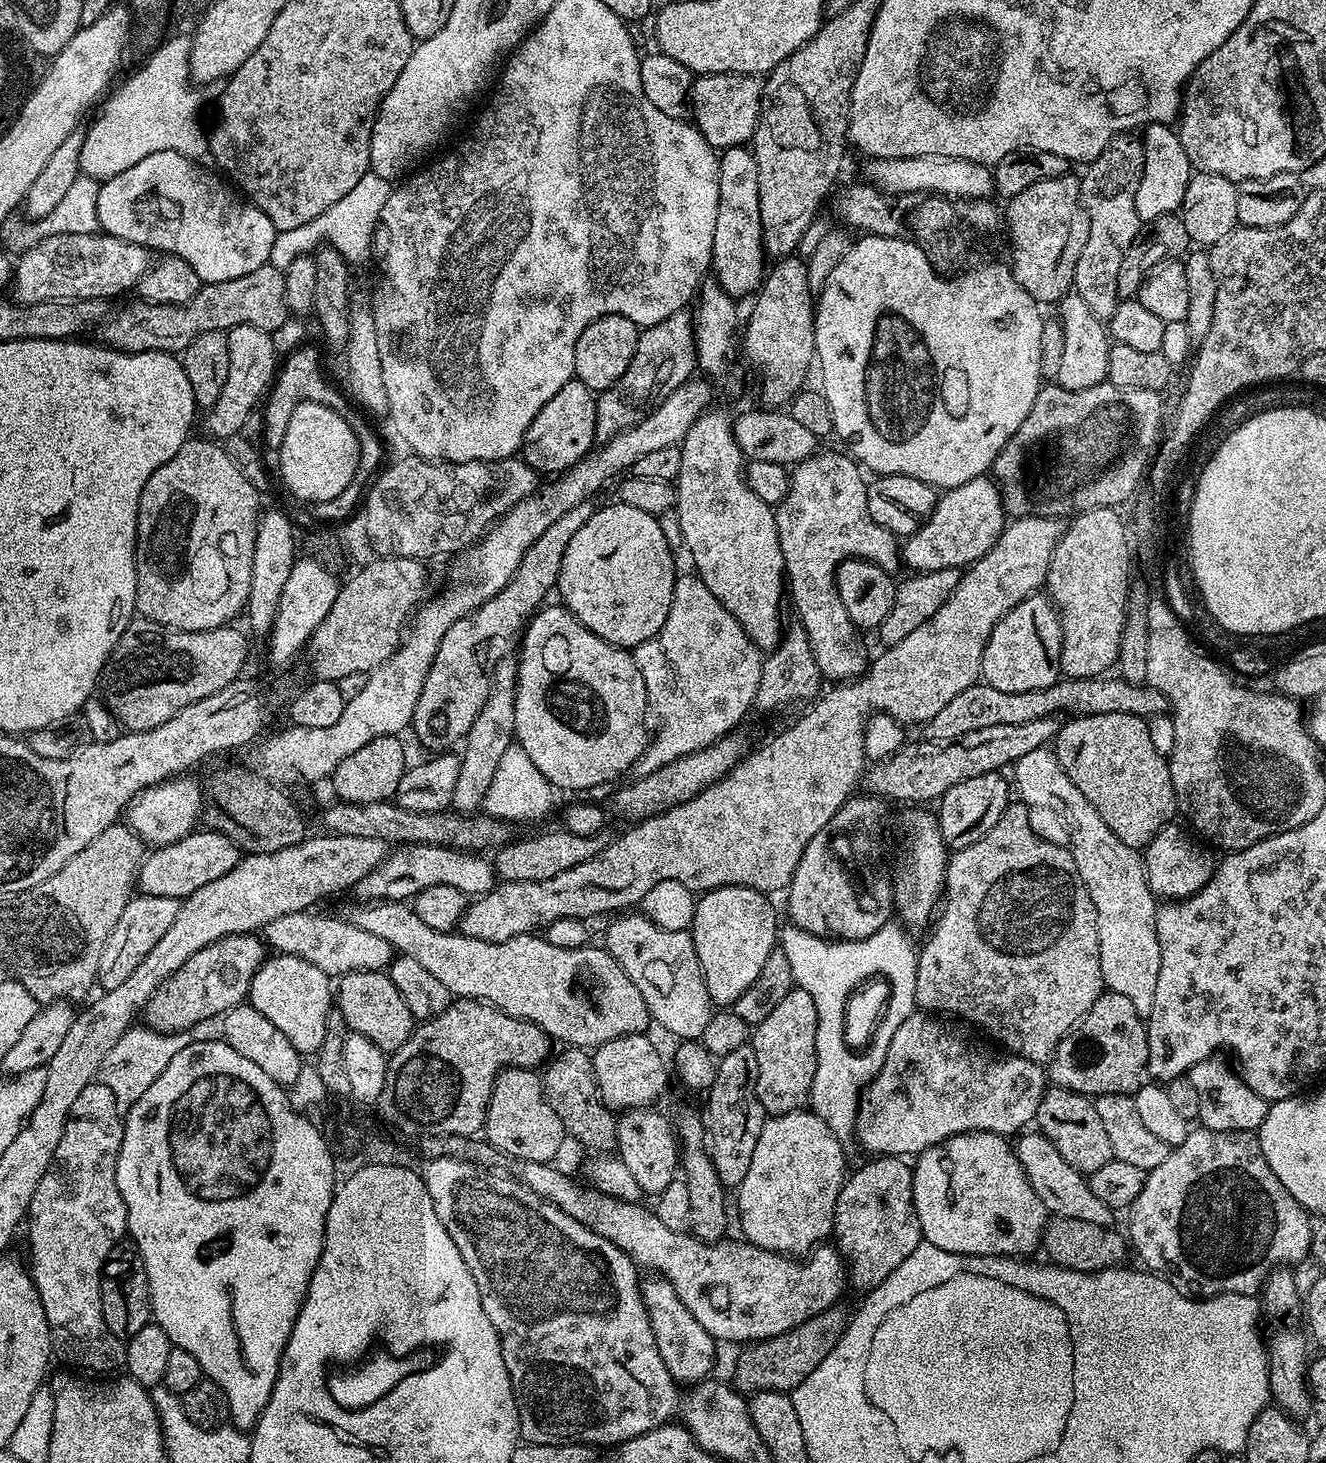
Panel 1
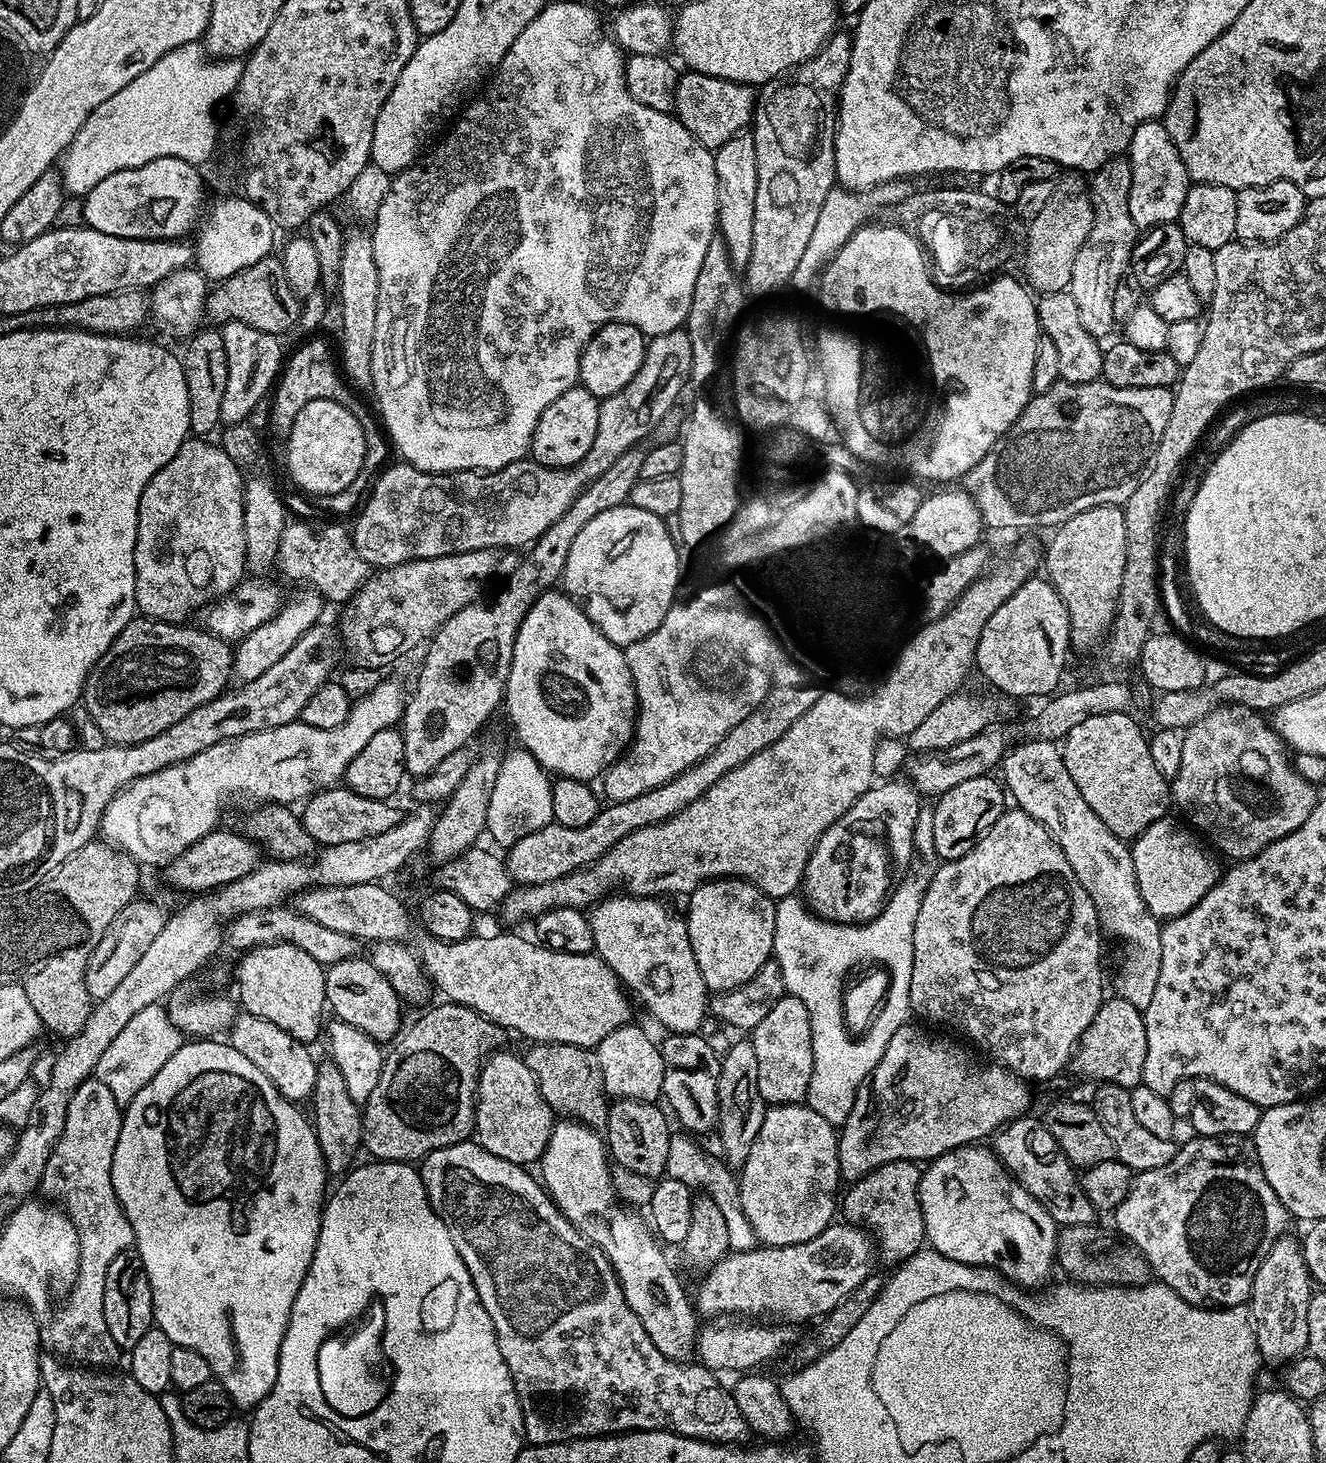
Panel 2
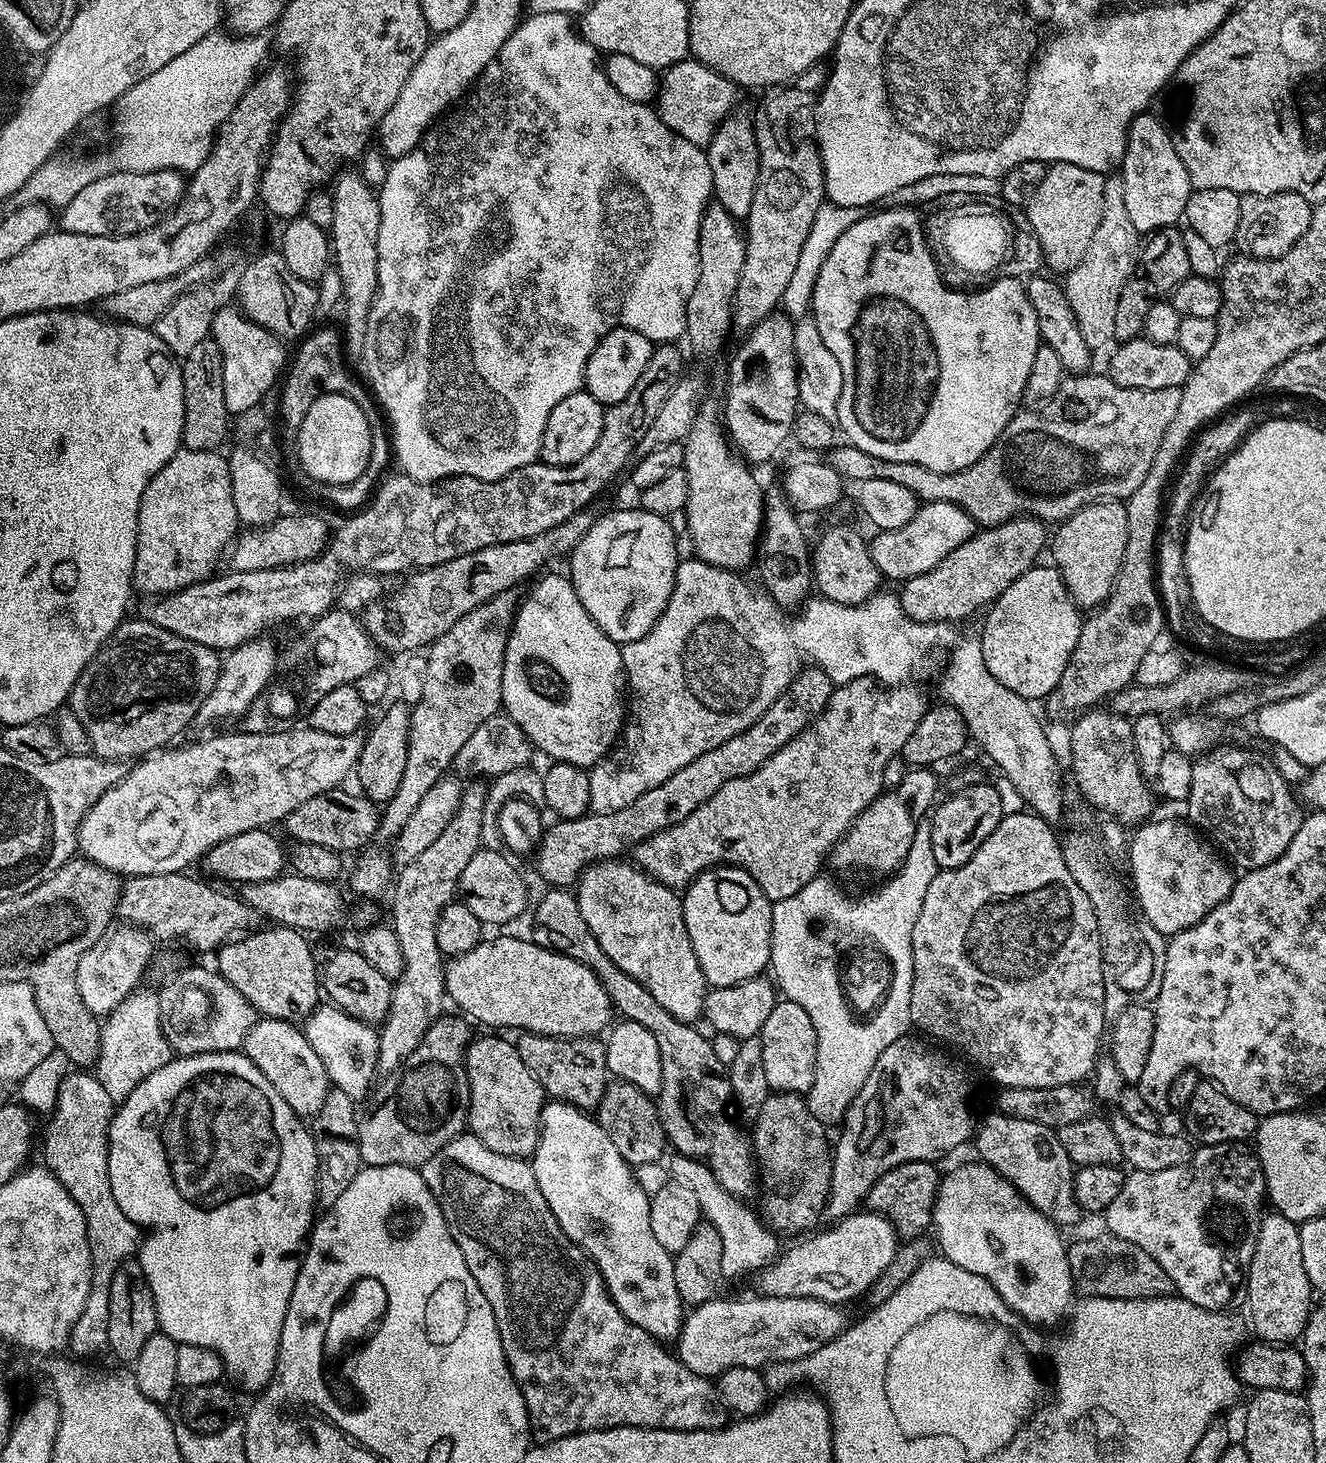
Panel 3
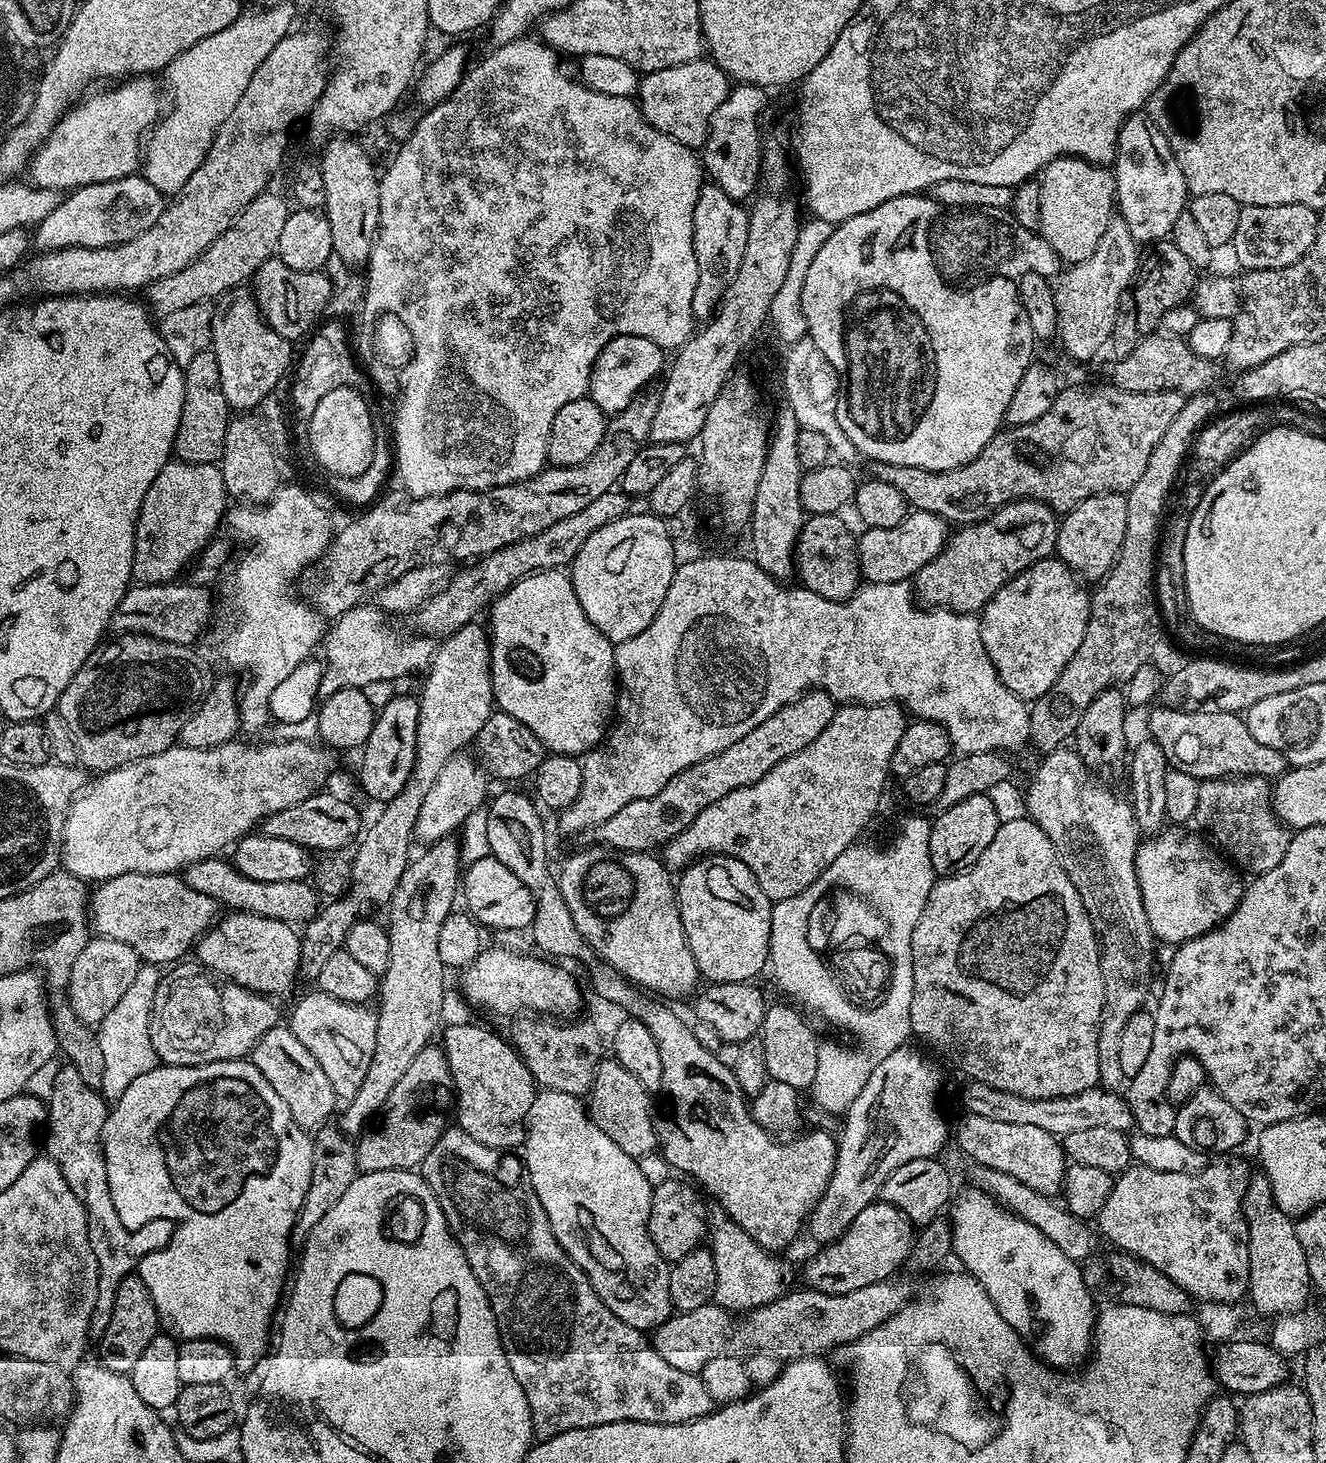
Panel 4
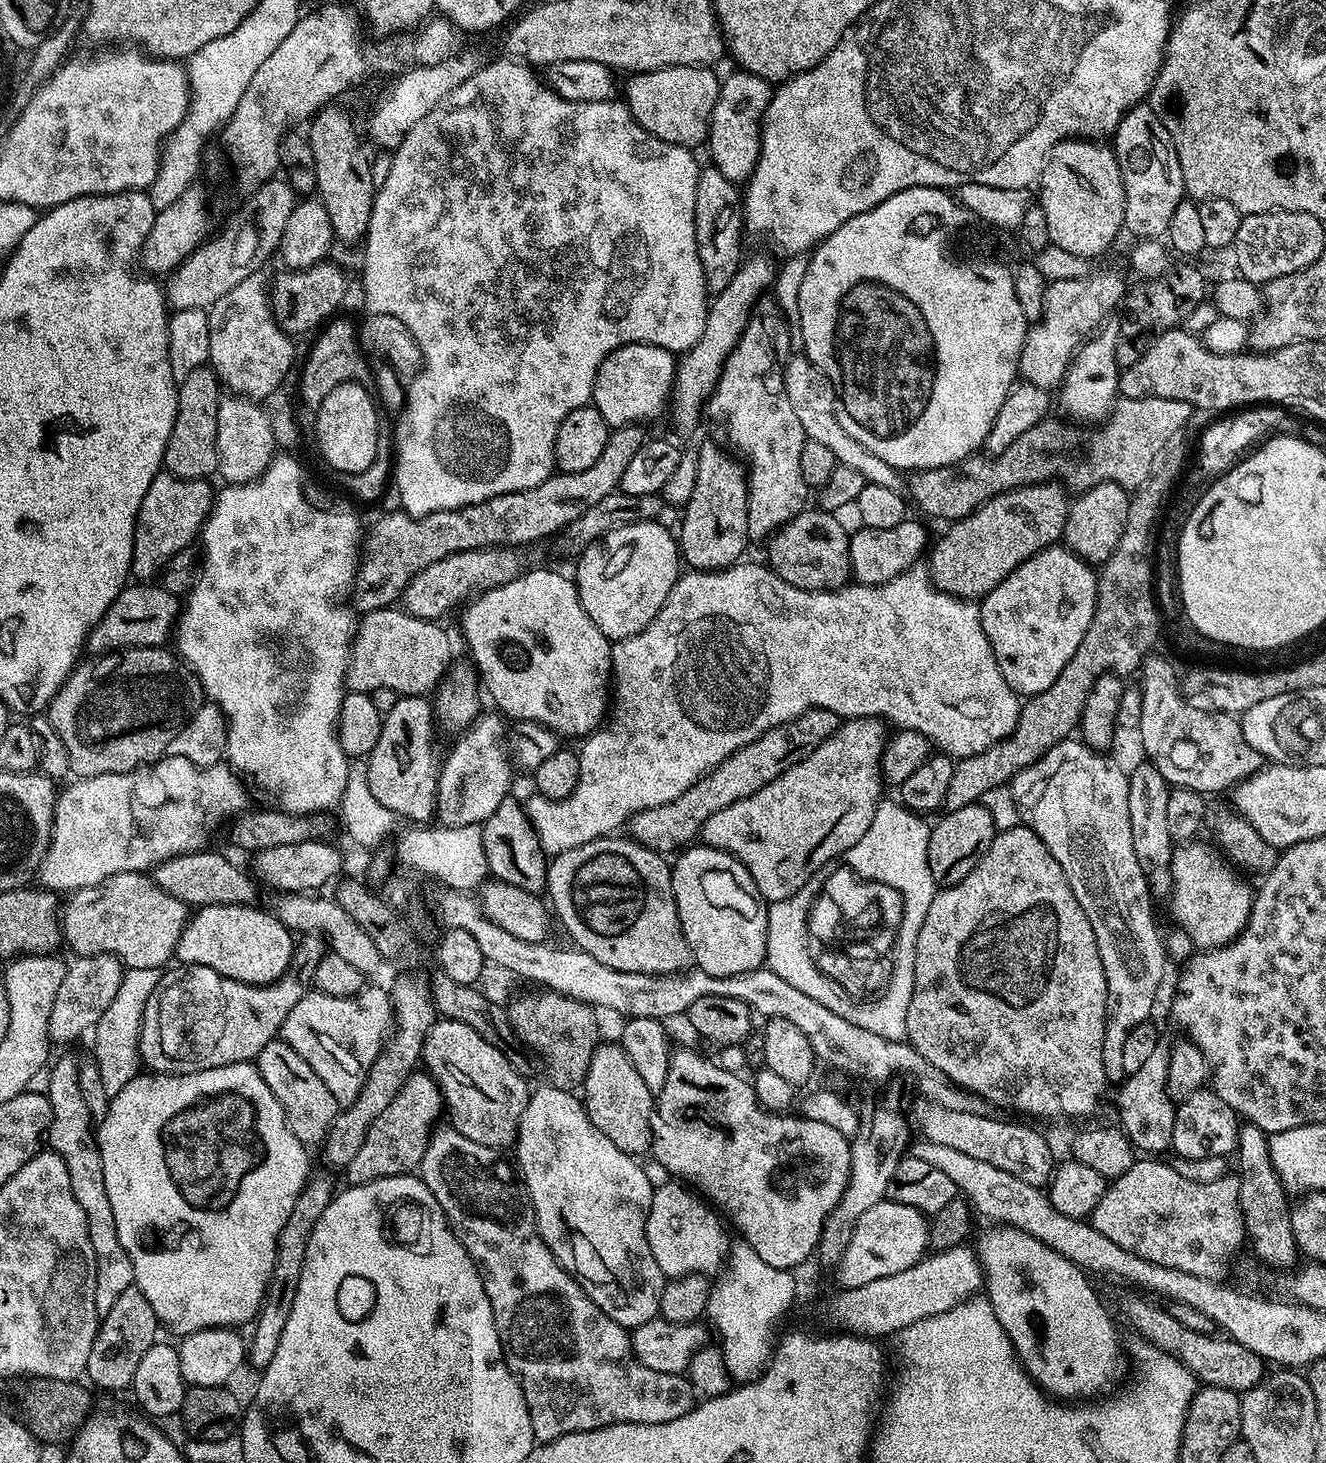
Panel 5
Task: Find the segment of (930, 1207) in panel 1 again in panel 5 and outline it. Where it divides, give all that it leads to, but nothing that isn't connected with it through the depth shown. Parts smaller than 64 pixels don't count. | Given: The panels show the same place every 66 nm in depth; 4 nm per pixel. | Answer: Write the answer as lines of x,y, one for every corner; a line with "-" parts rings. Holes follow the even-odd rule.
1007,1226
989,1229
974,1244
976,1257
984,1268
986,1299
991,1302
998,1322
1002,1322
1002,1330
1006,1330
1013,1353
1028,1377
1045,1394
1060,1402
1100,1398
1111,1393
1120,1380
1120,1336
1084,1269
1022,1230

